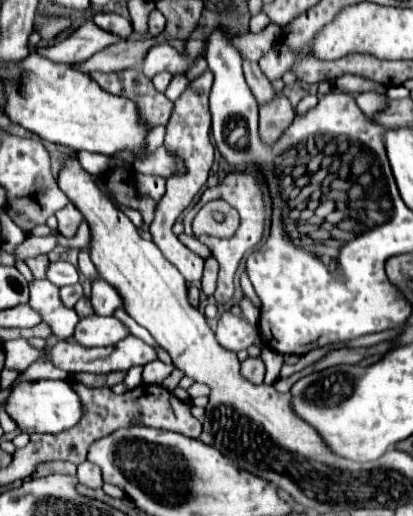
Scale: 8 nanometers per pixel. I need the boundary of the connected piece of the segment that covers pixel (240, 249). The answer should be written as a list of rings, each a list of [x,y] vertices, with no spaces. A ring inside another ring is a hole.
[[[232,172],[232,174],[228,174],[218,186],[208,188],[208,190],[202,194],[202,198],[198,200],[198,204],[196,204],[190,212],[186,212],[186,216],[184,216],[182,222],[184,233],[193,235],[192,223],[200,210],[200,206],[204,206],[204,204],[210,202],[210,200],[218,200],[218,198],[226,200],[232,208],[238,210],[238,214],[240,214],[238,232],[236,232],[232,238],[200,236],[198,240],[212,250],[212,256],[214,256],[214,258],[218,260],[218,264],[220,264],[218,288],[216,288],[216,292],[214,292],[214,298],[216,298],[218,304],[222,304],[222,302],[228,302],[228,300],[232,298],[232,294],[234,294],[234,274],[236,274],[238,262],[242,260],[242,256],[244,256],[250,248],[254,248],[254,246],[262,240],[262,232],[264,232],[264,204],[262,204],[262,190],[260,190],[260,186],[258,186],[258,178],[256,178],[256,176],[250,176],[250,174],[236,174],[236,172]]]

